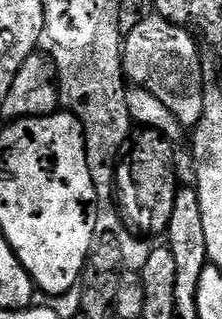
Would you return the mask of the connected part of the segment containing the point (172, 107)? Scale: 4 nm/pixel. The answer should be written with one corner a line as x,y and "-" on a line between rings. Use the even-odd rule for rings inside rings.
156,16
133,28
123,42
126,81
132,87
153,92
153,96
157,96
157,100
161,100
161,104
177,116
184,128
193,128
198,124
203,111
203,63
194,40
192,31

